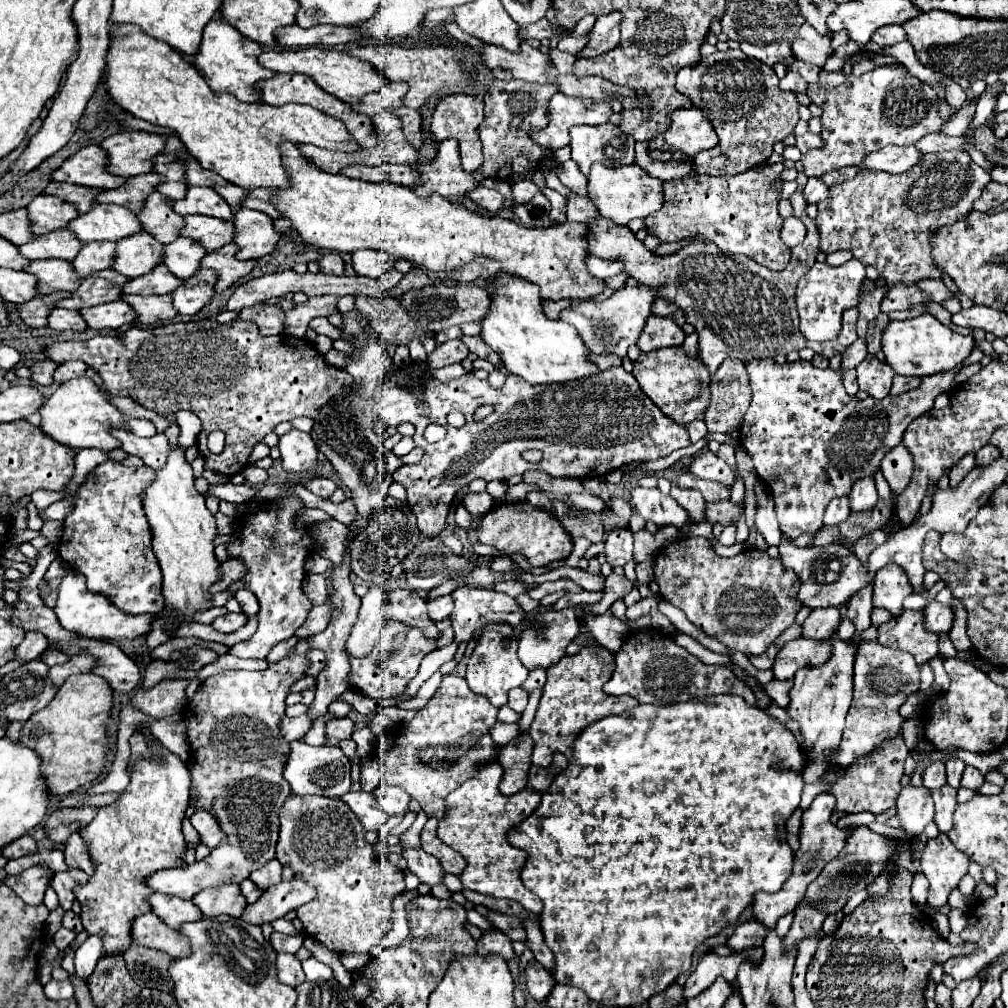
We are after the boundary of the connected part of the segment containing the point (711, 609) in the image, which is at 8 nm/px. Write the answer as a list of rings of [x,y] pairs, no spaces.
[[[680,537],[668,543],[656,557],[654,581],[660,585],[660,597],[682,609],[698,629],[724,643],[728,651],[740,651],[748,657],[762,655],[788,627],[788,621],[792,623],[790,611],[794,607],[798,607],[798,611],[802,609],[802,603],[798,603],[798,575],[786,571],[780,559],[770,559],[768,553],[760,549],[744,549],[736,557],[722,559],[704,537]]]

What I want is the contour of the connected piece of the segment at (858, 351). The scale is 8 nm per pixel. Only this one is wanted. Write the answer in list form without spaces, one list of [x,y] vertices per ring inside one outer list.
[[[856,339],[844,351],[838,370],[816,369],[812,367],[810,361],[804,361],[804,359],[798,359],[794,363],[782,363],[782,365],[778,365],[774,359],[752,359],[750,363],[746,363],[746,369],[750,375],[750,387],[752,387],[752,403],[740,427],[740,441],[742,441],[742,447],[752,457],[758,477],[772,491],[774,511],[778,515],[780,531],[792,539],[800,537],[802,533],[816,533],[822,527],[822,515],[830,499],[848,495],[854,481],[876,473],[886,451],[890,451],[894,445],[902,441],[906,427],[916,419],[916,415],[924,415],[926,411],[930,411],[936,395],[946,393],[954,387],[954,375],[960,369],[956,367],[954,371],[930,375],[922,379],[922,383],[916,389],[898,397],[888,395],[880,401],[868,397],[862,401],[846,393],[841,374],[855,369],[866,357],[868,357],[866,343],[862,339]]]

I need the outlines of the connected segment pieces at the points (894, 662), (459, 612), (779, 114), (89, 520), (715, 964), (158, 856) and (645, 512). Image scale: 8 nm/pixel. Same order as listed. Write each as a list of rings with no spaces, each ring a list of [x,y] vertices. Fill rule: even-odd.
[[[862,641],[858,647],[858,653],[856,653],[856,663],[854,663],[854,699],[852,699],[852,705],[846,715],[846,729],[842,735],[842,743],[838,747],[838,753],[832,757],[832,767],[834,769],[848,767],[848,761],[868,755],[882,743],[882,739],[898,735],[902,731],[902,717],[898,715],[898,707],[906,701],[908,695],[916,693],[918,687],[920,687],[920,667],[916,665],[916,661],[910,653],[898,651],[898,649],[886,649],[878,641],[872,641],[872,643]]]
[[[464,585],[452,593],[452,599],[454,599],[454,611],[452,611],[450,619],[452,619],[452,627],[456,631],[456,641],[468,641],[474,635],[474,631],[482,631],[488,623],[510,623],[514,629],[522,629],[528,625],[524,609],[510,595],[496,593],[492,589]]]
[[[740,49],[716,51],[696,65],[682,67],[676,75],[676,89],[712,121],[720,137],[718,147],[690,157],[696,173],[734,175],[766,161],[774,153],[774,143],[784,141],[800,119],[796,95],[778,87],[772,67],[744,55]]]
[[[108,459],[96,465],[76,491],[70,491],[72,483],[62,489],[64,501],[72,503],[72,513],[64,519],[58,547],[60,557],[86,577],[88,591],[108,597],[128,615],[158,615],[166,609],[162,597],[162,573],[150,547],[150,525],[140,497],[152,477],[154,471],[146,465],[126,467]]]
[[[748,949],[748,951],[742,951],[742,953],[732,955],[732,957],[720,957],[720,955],[712,953],[712,951],[706,953],[706,955],[700,959],[696,971],[688,977],[688,981],[686,981],[686,985],[684,985],[684,999],[692,999],[692,997],[696,997],[698,993],[702,993],[706,987],[710,987],[710,983],[714,983],[716,977],[724,977],[726,981],[732,983],[732,981],[736,979],[738,965],[740,965],[746,957],[758,961],[760,955],[762,955],[760,949],[758,949],[758,951],[756,951],[756,949],[752,949],[752,951]]]
[[[146,725],[136,727],[136,731],[144,733],[150,749],[160,755],[128,761],[126,771],[130,775],[130,785],[114,803],[98,807],[96,817],[78,829],[94,863],[94,875],[90,875],[88,883],[74,887],[76,899],[82,905],[80,917],[90,935],[100,933],[104,937],[104,951],[110,955],[132,943],[130,919],[150,911],[146,897],[152,893],[152,889],[146,887],[144,879],[158,869],[178,867],[184,863],[180,861],[184,849],[182,819],[190,803],[190,771],[178,755],[170,753],[152,737]]]
[[[636,485],[632,489],[632,505],[638,515],[642,515],[646,521],[654,521],[656,525],[690,525],[690,513],[680,507],[676,499],[660,493],[658,487],[648,489]]]

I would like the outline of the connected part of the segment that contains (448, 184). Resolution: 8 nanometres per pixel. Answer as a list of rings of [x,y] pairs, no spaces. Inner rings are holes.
[[[454,139],[440,141],[436,157],[430,163],[418,163],[416,171],[422,175],[418,195],[430,195],[436,191],[444,197],[454,197],[468,193],[478,185],[478,181],[462,169],[458,143]]]

